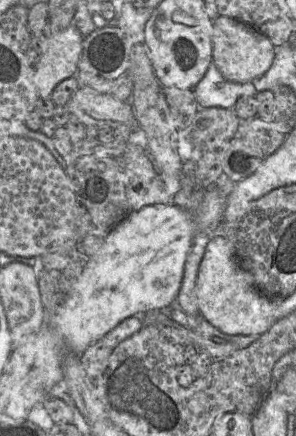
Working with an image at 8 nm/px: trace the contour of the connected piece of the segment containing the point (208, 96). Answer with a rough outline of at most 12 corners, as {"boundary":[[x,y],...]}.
{"boundary":[[213,63],[192,91],[199,108],[232,109],[255,96],[252,82],[226,80]]}

